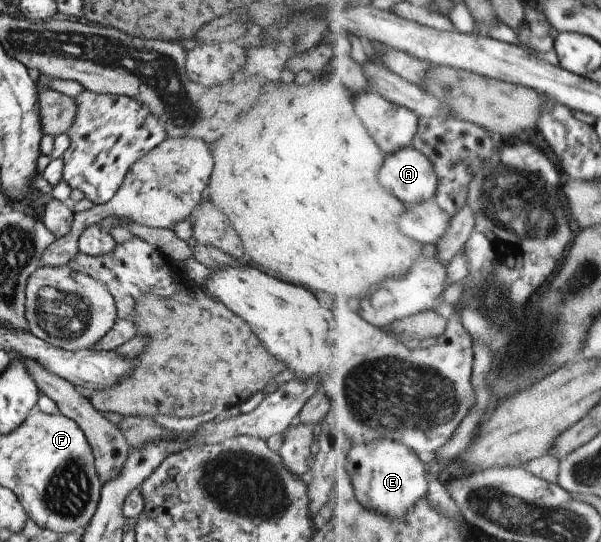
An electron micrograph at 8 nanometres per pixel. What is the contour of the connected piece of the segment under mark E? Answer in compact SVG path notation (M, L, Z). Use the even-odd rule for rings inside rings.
M380 438L352 445L347 455L354 493L364 507L391 518L404 518L428 493L427 465L404 442Z

